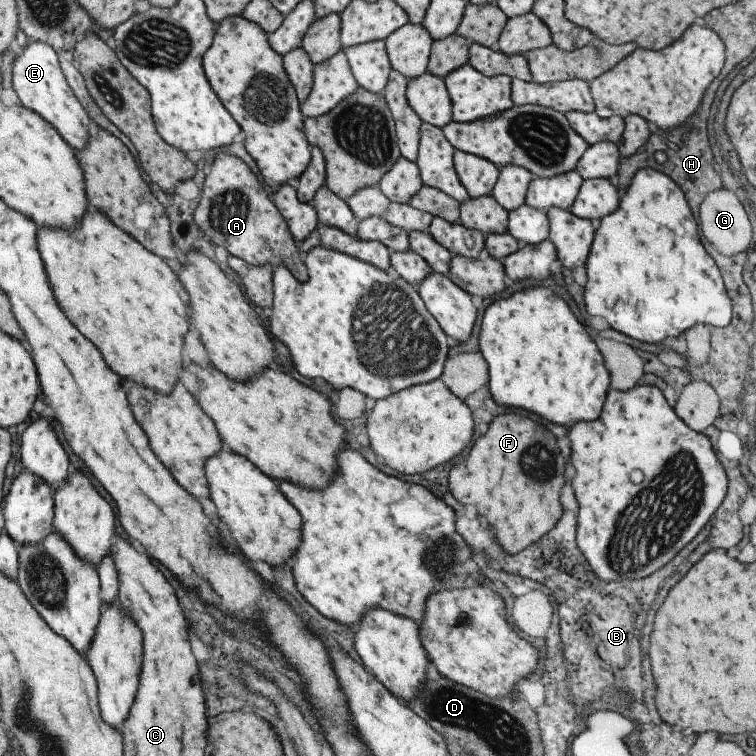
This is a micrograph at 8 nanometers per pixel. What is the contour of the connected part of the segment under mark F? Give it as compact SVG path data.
M518 412L496 416L488 432L476 440L464 462L450 470L450 492L462 504L476 504L488 520L501 547L516 553L543 537L563 513L560 492L566 462L556 446L556 436Z

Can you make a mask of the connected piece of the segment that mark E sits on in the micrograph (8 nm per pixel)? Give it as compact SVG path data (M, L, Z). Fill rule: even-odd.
M40 41L28 42L29 45L17 56L13 65L13 88L19 96L21 103L27 109L39 114L47 120L60 133L60 136L76 152L87 147L89 141L91 116L80 104L72 88L68 84L60 66L56 51L46 43Z

